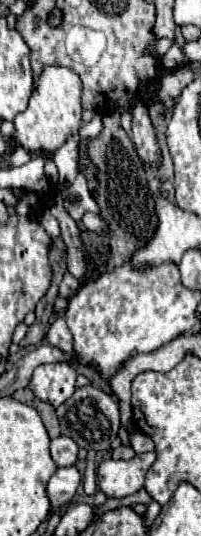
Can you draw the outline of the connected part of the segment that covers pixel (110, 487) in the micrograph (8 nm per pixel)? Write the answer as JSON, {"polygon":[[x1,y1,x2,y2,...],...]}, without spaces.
{"polygon":[[155,452,136,454,130,460,104,460,98,466,98,488,106,496,124,498,144,488,144,478,156,460]]}

